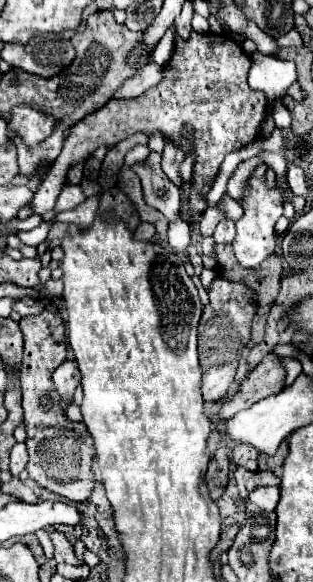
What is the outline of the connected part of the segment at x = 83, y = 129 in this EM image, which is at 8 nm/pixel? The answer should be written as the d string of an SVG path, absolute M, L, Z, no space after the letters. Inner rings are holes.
M192 32L188 40L182 40L182 38L174 38L174 54L172 58L164 64L164 76L162 80L146 90L142 96L138 98L130 98L130 100L110 100L108 104L104 104L100 110L96 110L94 114L88 114L84 120L80 120L74 128L72 128L72 134L70 138L64 142L64 148L60 152L60 156L54 160L54 166L48 170L44 182L40 184L38 192L34 194L32 198L32 210L36 214L44 214L48 210L54 208L54 202L60 194L60 190L64 188L66 184L66 172L72 164L80 162L80 160L86 160L86 156L92 156L92 152L98 148L98 146L116 146L120 140L136 134L136 132L146 132L148 136L152 136L154 132L162 132L164 136L172 136L172 140L184 148L186 152L196 152L198 154L198 162L194 164L194 178L192 178L192 184L194 184L194 190L192 190L192 196L188 200L190 208L198 214L202 214L206 210L206 200L202 200L196 190L210 178L216 176L224 156L228 152L234 152L238 148L242 148L244 144L252 142L258 138L260 134L260 122L264 120L266 116L266 108L268 108L268 100L262 92L256 92L256 90L250 90L246 78L248 78L248 70L250 70L250 58L244 54L244 50L228 36L220 34L198 34L198 32Z

